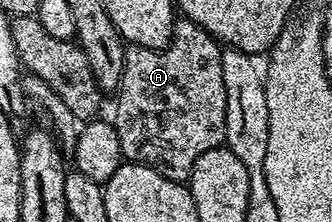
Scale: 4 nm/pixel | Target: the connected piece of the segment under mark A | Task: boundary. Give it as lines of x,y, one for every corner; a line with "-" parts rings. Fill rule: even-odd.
187,18
177,19
173,23
172,39
169,40
165,48
143,48
141,44
125,47
120,87
114,96
114,99
116,99
114,123
116,133
118,134
118,142
120,143
120,154
125,161
133,164
144,164
147,168
152,168
166,178
184,182
191,177
194,170
194,162
198,162
198,158
202,158
202,154
206,154
206,150
214,150
224,144
224,131
226,130
226,82
222,82
221,51
221,45
210,33
202,30
202,26
198,26
194,21

